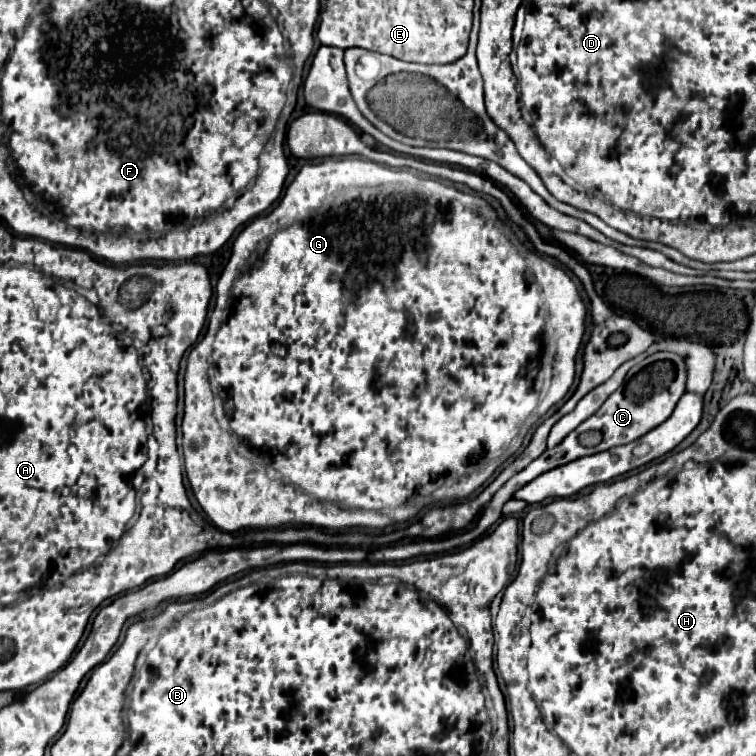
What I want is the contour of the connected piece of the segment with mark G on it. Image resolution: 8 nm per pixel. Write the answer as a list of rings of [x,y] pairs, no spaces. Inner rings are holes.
[[[340,155],[340,157],[326,157],[321,163],[307,162],[287,187],[286,193],[272,213],[256,217],[234,241],[232,257],[224,267],[222,277],[216,283],[216,307],[210,319],[210,331],[208,335],[204,335],[200,343],[194,345],[194,349],[188,355],[186,375],[184,375],[186,395],[184,395],[184,419],[182,419],[182,449],[184,449],[186,475],[194,491],[194,497],[198,499],[204,513],[218,525],[218,529],[226,533],[234,533],[248,527],[272,529],[282,525],[310,525],[310,527],[324,527],[336,531],[352,529],[352,527],[382,529],[392,523],[402,523],[416,517],[426,505],[442,503],[442,501],[462,501],[470,493],[474,493],[518,449],[514,447],[506,451],[514,437],[522,434],[524,421],[530,417],[530,413],[534,413],[544,395],[548,392],[546,399],[542,399],[544,403],[540,411],[548,411],[550,405],[554,405],[568,393],[568,389],[574,383],[576,355],[584,339],[584,331],[586,331],[586,305],[572,277],[552,259],[546,259],[524,246],[481,195],[458,191],[452,182],[442,181],[416,169],[388,167],[370,161],[362,155]],[[392,269],[394,269],[394,279],[384,281],[386,273]],[[540,285],[548,285],[550,309],[542,299]],[[548,317],[552,321],[556,333],[554,337],[558,341],[556,361],[554,358],[557,344],[552,341],[544,343],[540,337]],[[450,359],[452,359],[454,381],[452,379],[448,381],[448,377],[452,377],[448,375],[446,369]],[[218,396],[224,399],[224,411],[227,415],[224,420],[215,418],[214,403]]]

